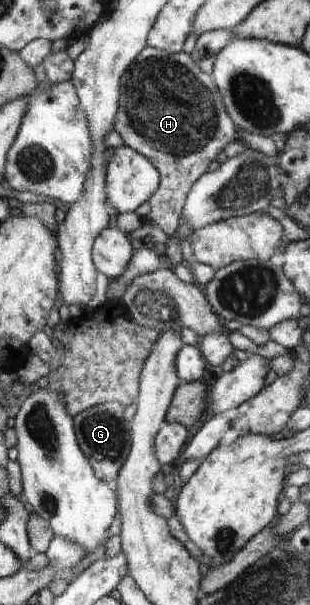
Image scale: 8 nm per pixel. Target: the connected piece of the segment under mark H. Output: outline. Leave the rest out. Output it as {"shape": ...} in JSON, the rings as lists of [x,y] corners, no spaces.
{"shape":[[[145,46],[123,73],[119,84],[119,109],[114,130],[124,139],[124,145],[144,155],[155,166],[160,175],[157,191],[148,199],[151,209],[147,219],[149,225],[163,230],[173,237],[180,226],[183,204],[194,183],[209,172],[209,164],[229,142],[240,140],[237,127],[225,106],[213,77],[203,73],[191,56],[183,50],[171,53]]]}

